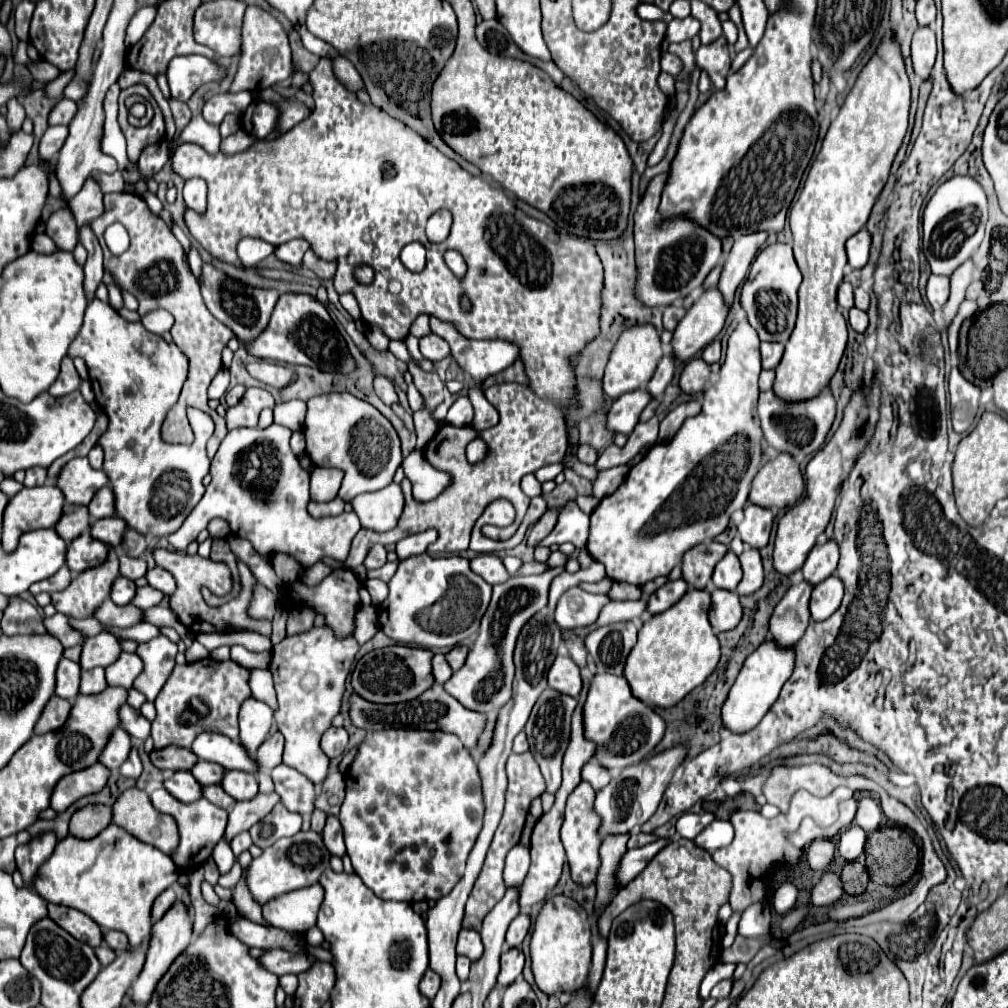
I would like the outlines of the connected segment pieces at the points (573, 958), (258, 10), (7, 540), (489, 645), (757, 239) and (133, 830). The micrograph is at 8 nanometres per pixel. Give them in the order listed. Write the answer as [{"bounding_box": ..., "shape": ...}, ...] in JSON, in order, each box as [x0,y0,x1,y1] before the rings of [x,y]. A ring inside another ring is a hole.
[{"bounding_box":[531,896,591,994],"shape":[[[551,896],[535,920],[531,934],[531,968],[535,982],[545,994],[579,990],[587,982],[591,968],[591,930],[587,912],[567,896]]]},{"bounding_box":[229,6,293,94],"shape":[[[247,6],[245,20],[243,20],[243,50],[239,56],[239,70],[235,74],[235,80],[229,88],[231,94],[249,90],[259,92],[265,90],[293,74],[293,60],[291,60],[291,46],[285,28],[281,22],[261,6]]]},{"bounding_box":[3,486,65,554],"shape":[[[37,486],[23,488],[13,496],[5,508],[3,516],[3,552],[11,554],[25,530],[53,528],[61,510],[65,496],[57,486]]]},{"bounding_box":[443,568,563,714],"shape":[[[553,568],[539,576],[511,576],[507,582],[493,586],[491,604],[481,620],[479,638],[471,646],[465,666],[461,670],[453,672],[453,676],[443,684],[443,688],[453,698],[457,698],[465,708],[481,712],[481,714],[489,714],[489,712],[505,706],[505,702],[509,702],[511,682],[513,682],[513,674],[515,674],[513,648],[515,648],[515,640],[519,634],[519,626],[523,626],[525,620],[529,618],[529,612],[525,612],[527,616],[525,614],[519,616],[521,612],[517,612],[517,610],[545,608],[549,584],[555,578],[555,574],[561,574],[561,572],[563,572],[563,568]]]},{"bounding_box":[717,232,767,308],"shape":[[[753,232],[753,234],[745,234],[739,240],[735,240],[735,244],[723,264],[723,272],[721,272],[721,278],[717,284],[717,290],[725,298],[727,308],[733,306],[735,292],[745,282],[751,262],[755,260],[765,238],[767,238],[767,232]]]},{"bounding_box":[113,790,179,856],"shape":[[[125,790],[113,806],[113,822],[141,842],[155,846],[169,856],[173,856],[173,850],[177,850],[179,834],[175,818],[157,812],[145,790]]]}]

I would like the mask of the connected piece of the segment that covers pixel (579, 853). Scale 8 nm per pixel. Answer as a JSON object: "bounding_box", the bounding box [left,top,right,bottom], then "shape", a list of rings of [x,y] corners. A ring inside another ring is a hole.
{"bounding_box":[561,782,601,886],"shape":[[[581,782],[569,796],[567,806],[565,806],[565,822],[561,828],[561,842],[567,852],[567,862],[571,866],[571,876],[577,884],[587,886],[595,880],[597,868],[599,868],[599,844],[601,838],[597,836],[599,828],[599,816],[593,812],[593,800],[595,800],[595,790],[589,782]]]}

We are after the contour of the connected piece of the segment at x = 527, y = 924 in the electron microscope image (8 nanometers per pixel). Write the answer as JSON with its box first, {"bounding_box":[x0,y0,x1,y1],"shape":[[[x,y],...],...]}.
{"bounding_box":[505,914,531,946],"shape":[[[519,914],[507,930],[507,938],[505,938],[507,946],[521,946],[529,928],[531,928],[531,916],[529,914]]]}

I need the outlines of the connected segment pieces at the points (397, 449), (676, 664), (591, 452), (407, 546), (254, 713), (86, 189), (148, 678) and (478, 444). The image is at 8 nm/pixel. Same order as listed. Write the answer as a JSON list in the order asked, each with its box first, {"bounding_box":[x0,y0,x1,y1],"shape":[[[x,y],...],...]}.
[{"bounding_box":[303,392,403,500],"shape":[[[331,392],[307,400],[307,418],[303,424],[307,454],[315,466],[341,468],[345,472],[339,498],[351,500],[363,492],[375,492],[393,482],[403,462],[401,440],[393,424],[369,402],[349,394]]]},{"bounding_box":[623,590,719,708],"shape":[[[689,590],[675,606],[643,624],[623,670],[637,700],[655,708],[671,708],[715,670],[719,662],[719,640],[707,618],[709,604],[709,590]]]},{"bounding_box":[577,444,598,465],"shape":[[[580,444],[578,446],[577,456],[580,461],[590,465],[594,465],[598,459],[597,451],[593,447],[585,444]]]},{"bounding_box":[397,530,437,558],"shape":[[[425,530],[421,534],[415,534],[415,536],[409,536],[409,538],[403,538],[399,544],[397,544],[397,554],[399,558],[407,558],[407,556],[415,556],[426,552],[427,546],[433,544],[437,540],[437,532],[435,530]]]},{"bounding_box":[239,698,273,754],"shape":[[[249,698],[243,702],[241,712],[239,712],[239,740],[241,744],[249,750],[249,754],[255,754],[257,748],[263,744],[263,740],[269,736],[273,724],[273,710],[257,700],[257,698]]]},{"bounding_box":[68,177,103,232],"shape":[[[89,177],[80,192],[69,200],[68,206],[75,216],[78,232],[81,226],[103,214],[103,196],[100,186],[93,178]]]},{"bounding_box":[133,636,177,702],"shape":[[[159,636],[145,644],[139,644],[137,654],[143,658],[145,670],[137,676],[133,688],[143,692],[149,702],[155,702],[157,694],[165,686],[165,680],[169,678],[175,666],[177,644],[173,644],[169,638]]]},{"bounding_box":[467,440,485,464],"shape":[[[473,440],[469,446],[467,446],[467,460],[471,464],[477,464],[485,458],[485,442],[483,440]]]}]

